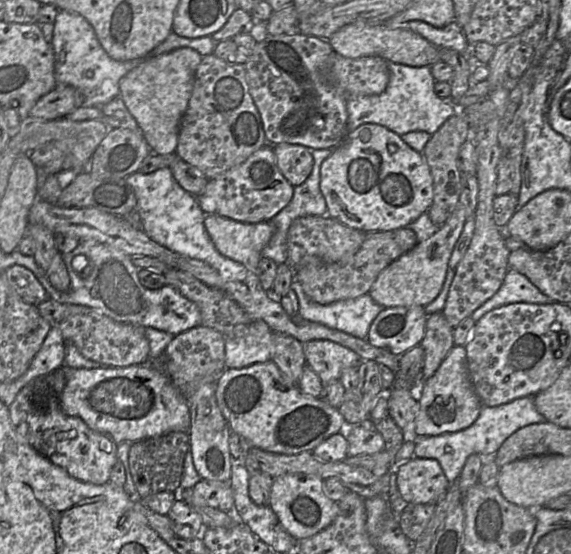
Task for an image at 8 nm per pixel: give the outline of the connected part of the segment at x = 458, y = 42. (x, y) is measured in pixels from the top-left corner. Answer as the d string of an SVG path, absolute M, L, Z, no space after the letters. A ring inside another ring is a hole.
M411 20L401 23L401 28L408 28L419 34L439 49L453 49L463 55L466 60L469 60L469 43L456 20L441 28L423 21Z

